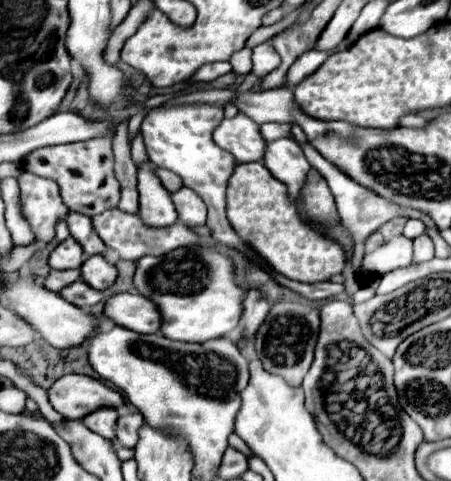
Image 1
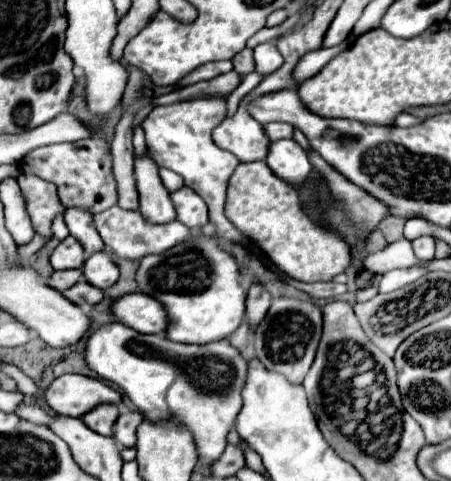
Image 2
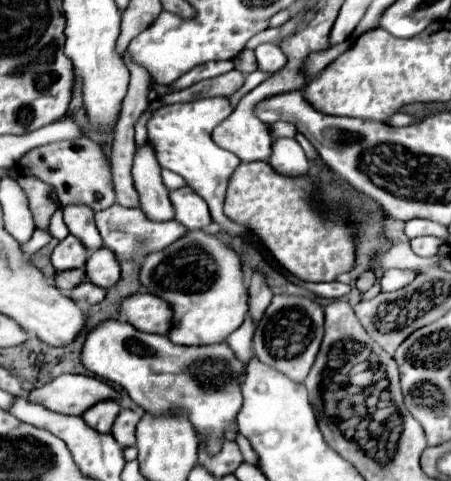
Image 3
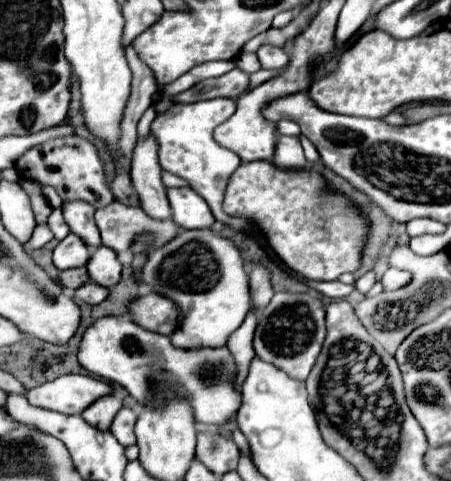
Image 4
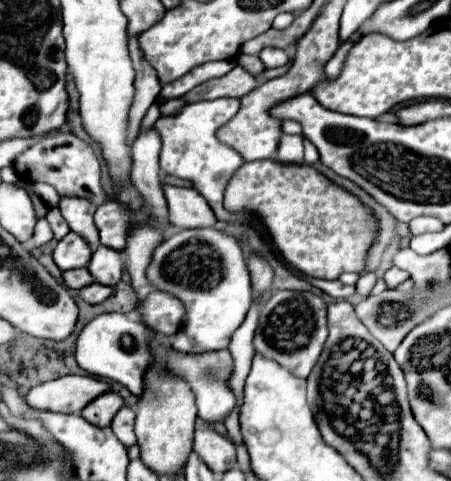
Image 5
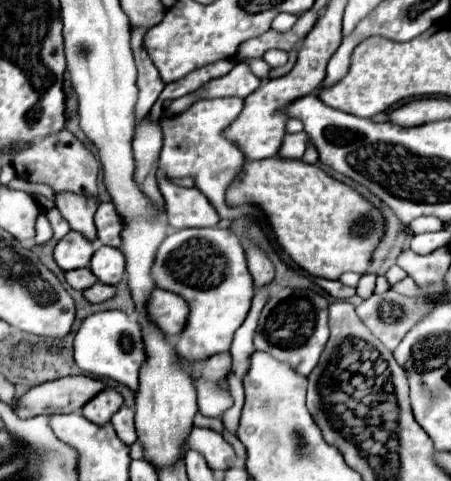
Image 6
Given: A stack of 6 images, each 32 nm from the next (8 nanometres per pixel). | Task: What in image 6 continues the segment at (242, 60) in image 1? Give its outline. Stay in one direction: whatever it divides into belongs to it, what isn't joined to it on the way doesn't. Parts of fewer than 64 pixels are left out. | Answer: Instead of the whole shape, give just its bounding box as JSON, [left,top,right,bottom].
[248,60,270,80]

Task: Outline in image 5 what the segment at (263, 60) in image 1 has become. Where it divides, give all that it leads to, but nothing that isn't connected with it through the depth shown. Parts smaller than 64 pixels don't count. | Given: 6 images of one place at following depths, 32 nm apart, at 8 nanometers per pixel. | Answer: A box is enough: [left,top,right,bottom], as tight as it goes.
[260,48,288,68]

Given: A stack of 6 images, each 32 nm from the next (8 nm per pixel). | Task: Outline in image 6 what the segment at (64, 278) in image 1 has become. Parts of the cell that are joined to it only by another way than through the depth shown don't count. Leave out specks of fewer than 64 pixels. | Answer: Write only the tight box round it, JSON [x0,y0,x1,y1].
[66,268,98,290]

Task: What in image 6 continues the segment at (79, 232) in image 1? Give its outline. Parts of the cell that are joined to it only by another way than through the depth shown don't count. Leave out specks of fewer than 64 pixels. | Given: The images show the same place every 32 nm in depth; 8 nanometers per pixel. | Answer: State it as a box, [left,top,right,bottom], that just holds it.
[54,192,98,240]

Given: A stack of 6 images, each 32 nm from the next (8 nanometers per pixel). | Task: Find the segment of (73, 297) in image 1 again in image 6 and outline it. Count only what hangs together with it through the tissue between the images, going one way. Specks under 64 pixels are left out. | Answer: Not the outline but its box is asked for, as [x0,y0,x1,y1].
[84,282,116,302]

